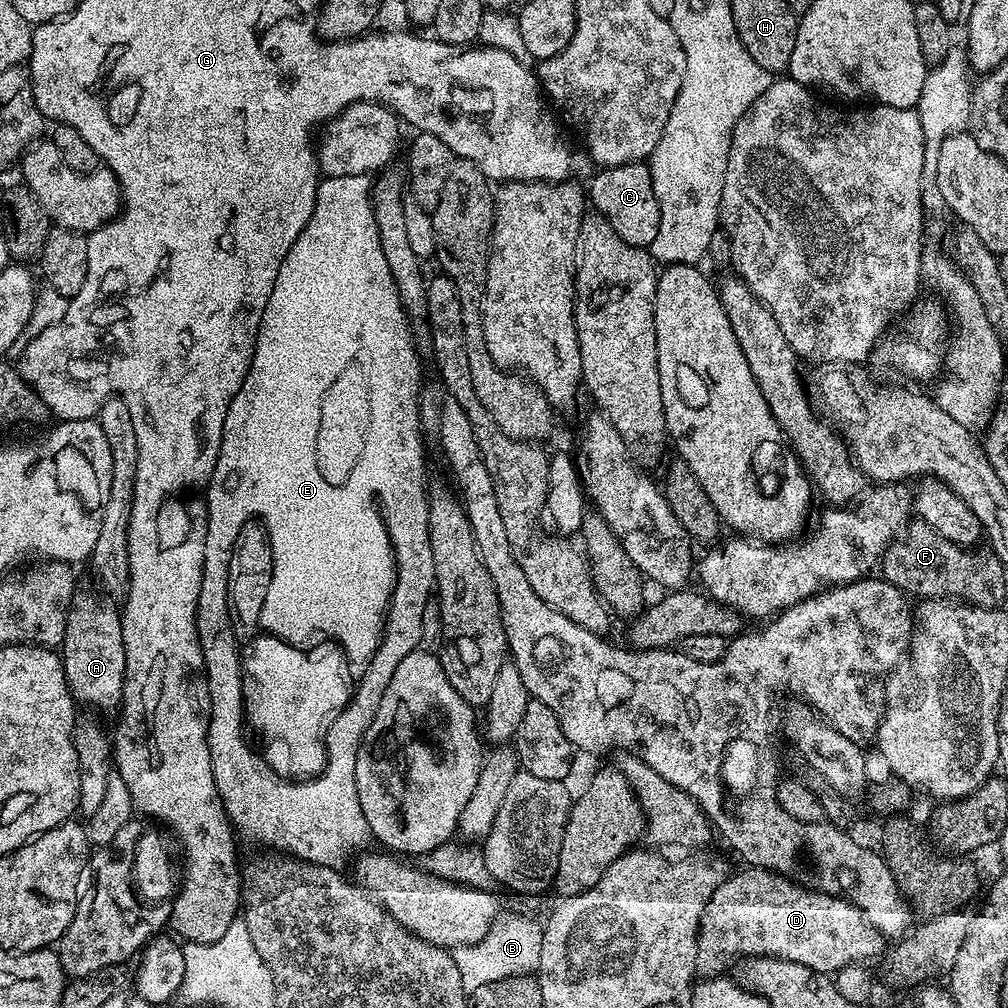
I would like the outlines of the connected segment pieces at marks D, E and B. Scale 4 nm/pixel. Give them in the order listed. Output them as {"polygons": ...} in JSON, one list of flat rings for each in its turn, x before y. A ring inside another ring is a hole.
{"polygons":[[[748,866,743,870,745,872,733,871,725,878,706,904,698,934,697,977,715,978,727,973,737,960,746,956,777,956,815,972,835,974,840,968,868,962,866,960,871,956,879,957,885,951,886,938,880,929,873,926,868,917,843,896,803,887,764,868]],[[371,175,367,176,329,176,321,179,320,184,316,187,316,201,314,202,314,214,310,218,310,222,302,230,302,234,294,242,294,246,290,246,290,250,286,254,286,258,282,262,282,266,278,270,278,278,274,282,274,290,270,290,270,302,266,302,266,310,260,319,260,329,256,335,256,349,252,355,250,362,250,370,246,374,246,378,242,382,242,386,238,390,238,394,234,394,234,398,230,402,230,406,226,410,226,422,222,430,222,446,220,453,216,459,214,466,214,474,210,478,206,489,206,503,208,506,208,533,206,534,206,559,204,561,204,577,202,578,202,590,200,591,200,601,196,610,196,629,200,635,200,645,202,646,202,654,204,655,204,671,208,673,208,689,210,690,210,702,212,703,212,713,210,714,210,726,208,727,208,745,210,746,210,758,214,758,214,748,222,748,222,756,226,756,226,760,254,760,254,778,264,778,264,792,276,792,276,796,280,796,280,792,284,792,284,796,280,796,280,800,252,800,252,796,236,796,236,792,232,792,232,796,223,796,224,810,228,814,229,820,237,829,240,828,252,840,257,840,260,844,265,844,265,849,275,850,280,854,287,854,298,860,307,860,310,864,324,864,327,868,336,868,340,866,347,856,355,857,367,844,370,844,370,833,368,823,366,822,366,814,362,814,362,806,358,802,358,786,354,778,354,766,358,758,358,750,362,738,366,734,366,730,370,726,370,722,376,713,378,702,382,698,382,694,386,690,386,686,390,682,390,678,394,674,395,668,398,667,398,662,402,662,402,658,406,658,406,654,417,651,421,647,420,639,422,638,422,612,426,604,430,601,430,597,434,592,436,583,436,575,434,574,434,554,430,550,430,530,428,529,428,497,429,493,424,492,424,444,420,441,420,432,422,433,422,425,420,423,420,394,422,391,422,383,420,384,420,360,416,357,418,351,417,345,414,343,414,337,410,327,410,321,407,314,404,313,402,302,398,298,398,290,394,278,390,274,390,266,386,266,386,254,382,254,382,242,378,238,378,222,374,218,374,210,372,209,372,185,374,183],[224,572,276,572,276,580,280,580,280,584,272,584,272,588,276,588,276,592,280,592,280,596,276,596,276,600,280,600,280,604,276,604,276,608,280,608,280,616,276,616,276,624,280,624,280,620,284,620,284,624,288,624,288,636,292,636,292,632,300,632,300,640,304,640,304,636,312,636,312,624,316,624,316,628,324,628,324,632,332,632,332,636,338,638,340,649,344,652,344,657,353,669,360,668,372,656,372,661,368,664,368,669,360,676,360,685,355,685,351,695,351,700,343,711,337,714,337,718,327,730,328,746,326,749,326,757,328,756,328,765,324,768,324,774,317,780,309,779,305,782,293,783,291,780,285,780,271,768,259,751,251,743,244,741,244,732,240,729,240,723,244,724,246,717,244,715,244,705,246,703,246,691,241,684,241,657,242,648,238,643,237,638,228,632,228,600,224,600,224,592,228,592,228,588,224,588],[296,588,300,588,300,604,296,604,296,600,292,600,292,604,284,604,284,596,296,596]],[[520,916,517,920,504,919,497,919,488,927,488,933,477,944,451,949,454,962,458,962,458,974,462,974,462,986,466,990,486,986,486,982,502,982,502,978,527,976,539,969,544,933,541,921,531,920,528,916]]]}

